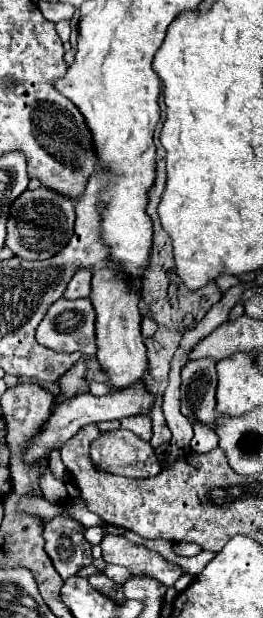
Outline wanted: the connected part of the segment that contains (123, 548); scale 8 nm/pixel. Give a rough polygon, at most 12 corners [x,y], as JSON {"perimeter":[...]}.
{"perimeter":[[107,533],[103,559],[173,587],[183,571],[123,535]]}

